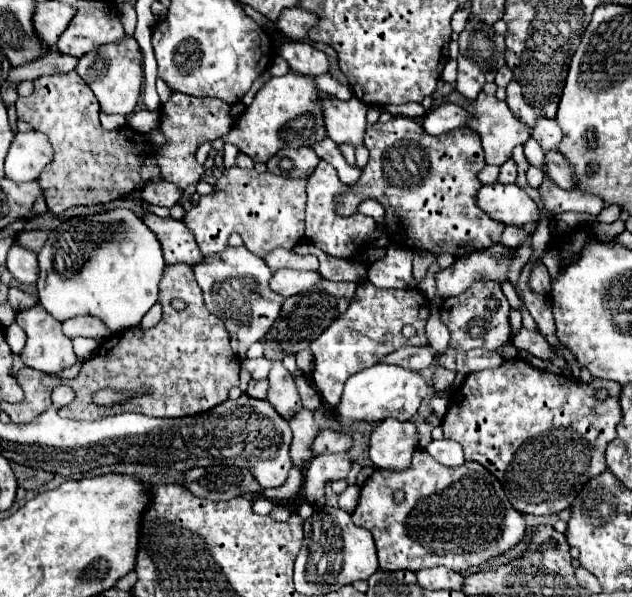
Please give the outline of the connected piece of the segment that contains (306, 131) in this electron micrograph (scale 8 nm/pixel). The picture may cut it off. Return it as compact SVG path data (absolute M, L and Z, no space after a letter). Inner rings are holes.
M289 72L281 78L271 78L257 92L251 106L237 118L225 142L235 144L253 162L267 162L275 152L283 148L313 146L327 136L321 94L313 76Z

